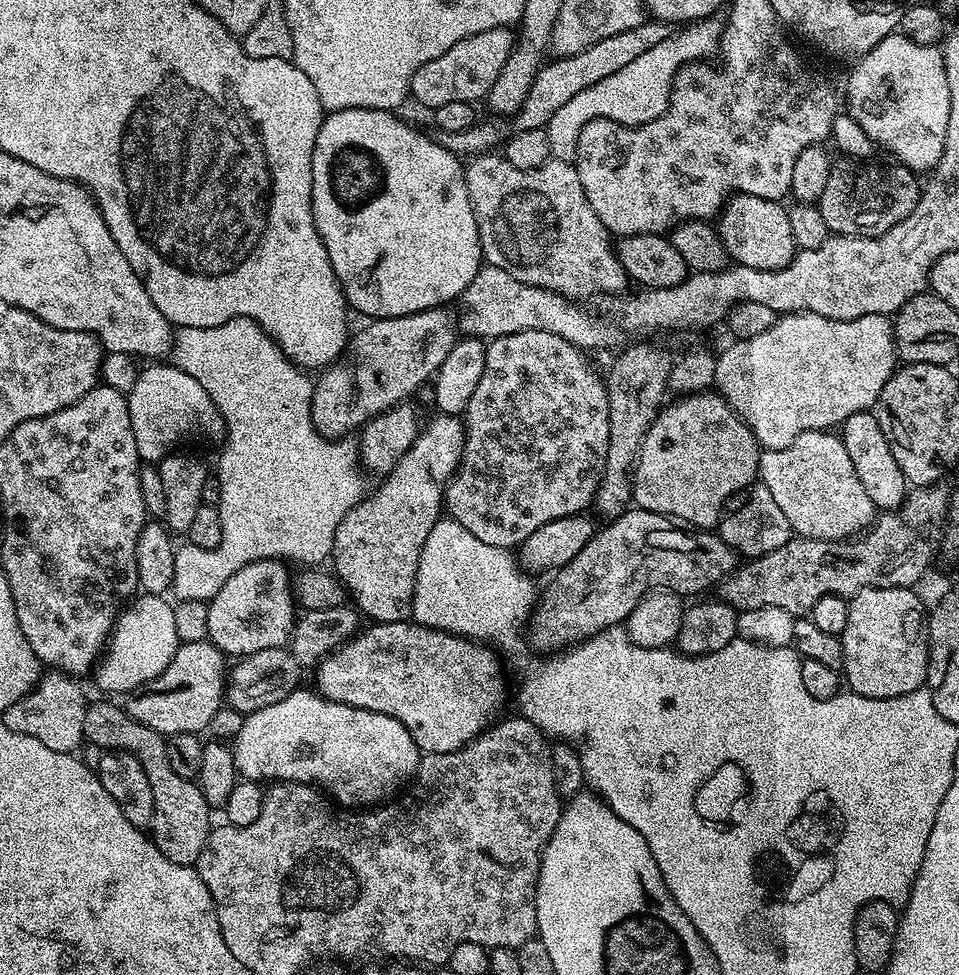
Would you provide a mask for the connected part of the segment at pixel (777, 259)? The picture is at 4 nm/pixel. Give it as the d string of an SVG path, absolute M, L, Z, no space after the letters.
M750 194L733 196L718 217L718 231L729 257L735 263L754 270L782 270L798 251L794 234L790 231L788 208L779 200L767 200Z

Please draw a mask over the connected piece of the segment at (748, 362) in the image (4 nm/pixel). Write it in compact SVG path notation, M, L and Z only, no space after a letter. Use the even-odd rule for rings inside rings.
M789 312L781 315L776 324L770 326L770 330L762 330L762 334L754 334L754 338L733 339L731 343L732 345L724 353L719 353L716 356L715 391L724 397L724 401L736 411L737 418L752 431L761 449L769 452L777 452L786 446L790 446L790 442L794 442L794 438L798 438L798 434L832 430L843 425L844 420L850 418L850 414L875 409L876 399L882 394L882 386L898 367L896 333L893 321L889 317L879 316L878 314L866 314L862 318L854 318L853 320L831 320L822 314L814 314L813 312Z

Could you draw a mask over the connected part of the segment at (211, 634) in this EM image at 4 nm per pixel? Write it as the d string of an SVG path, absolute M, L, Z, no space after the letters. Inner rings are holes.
M259 560L250 562L229 578L226 586L218 590L208 607L207 639L217 646L224 644L257 643L256 636L291 637L292 625L298 619L294 603L294 580L288 577L289 565L283 560Z

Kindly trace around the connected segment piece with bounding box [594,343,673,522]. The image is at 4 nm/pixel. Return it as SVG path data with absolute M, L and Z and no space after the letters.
M631 344L615 353L616 361L613 362L608 376L606 372L610 450L606 450L606 470L596 491L594 508L597 508L608 522L616 520L623 512L628 511L633 503L631 475L636 471L636 459L642 442L665 403L664 396L666 397L668 392L668 379L673 362L673 357L667 356L656 344Z

